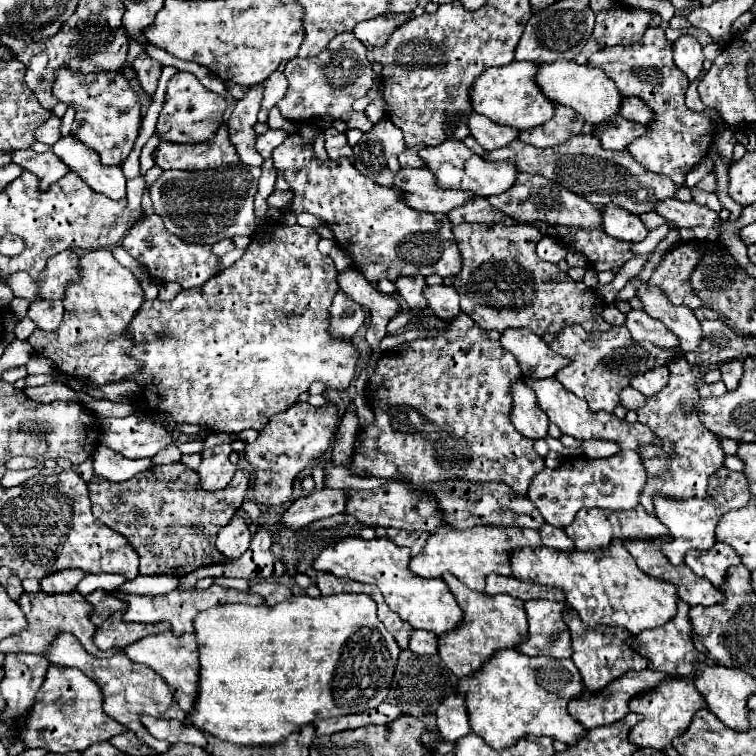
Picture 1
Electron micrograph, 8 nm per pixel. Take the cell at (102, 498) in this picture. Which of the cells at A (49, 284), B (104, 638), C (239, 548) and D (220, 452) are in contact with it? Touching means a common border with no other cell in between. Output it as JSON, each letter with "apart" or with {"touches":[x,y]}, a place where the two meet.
{"A":"apart","B":"apart","C":{"touches":[217,534]},"D":{"touches":[214,490]}}

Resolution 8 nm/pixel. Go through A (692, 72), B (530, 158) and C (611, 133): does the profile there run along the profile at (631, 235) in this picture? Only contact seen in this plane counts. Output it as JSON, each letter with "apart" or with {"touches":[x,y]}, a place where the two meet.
{"A":"apart","B":{"touches":[620,207]},"C":"apart"}

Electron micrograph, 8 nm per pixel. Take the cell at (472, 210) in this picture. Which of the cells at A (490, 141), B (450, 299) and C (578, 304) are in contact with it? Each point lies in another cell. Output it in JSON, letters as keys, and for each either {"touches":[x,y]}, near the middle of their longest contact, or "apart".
{"A":"apart","B":"apart","C":{"touches":[485,223]}}

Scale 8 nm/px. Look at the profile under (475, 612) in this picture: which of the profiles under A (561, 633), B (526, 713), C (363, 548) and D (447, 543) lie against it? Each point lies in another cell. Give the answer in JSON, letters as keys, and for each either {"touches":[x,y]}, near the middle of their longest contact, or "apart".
{"A":{"touches":[526,624]},"B":{"touches":[487,660]},"C":{"touches":[458,606]},"D":{"touches":[460,581]}}

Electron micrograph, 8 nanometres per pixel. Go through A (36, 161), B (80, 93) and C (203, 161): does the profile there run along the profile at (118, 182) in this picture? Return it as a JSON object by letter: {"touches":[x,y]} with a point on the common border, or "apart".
{"A":{"touches":[60,159]},"B":{"touches":[94,150]},"C":"apart"}

